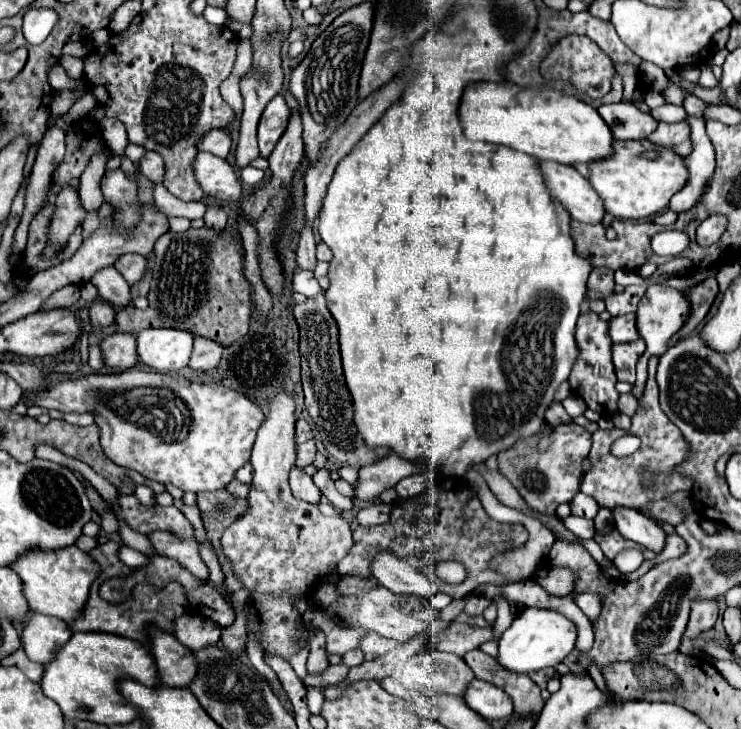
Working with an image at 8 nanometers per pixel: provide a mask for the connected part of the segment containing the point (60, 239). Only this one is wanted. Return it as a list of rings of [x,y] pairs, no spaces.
[[[64,188],[56,200],[56,212],[50,222],[50,236],[52,236],[50,240],[52,242],[46,248],[44,258],[54,258],[60,252],[60,248],[64,246],[72,230],[76,230],[76,226],[82,224],[84,216],[86,216],[86,210],[78,198],[78,192],[72,188]]]

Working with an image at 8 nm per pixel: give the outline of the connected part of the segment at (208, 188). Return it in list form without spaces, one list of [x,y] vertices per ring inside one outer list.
[[[200,152],[194,162],[194,174],[206,196],[226,202],[240,200],[242,184],[228,160],[208,152]]]

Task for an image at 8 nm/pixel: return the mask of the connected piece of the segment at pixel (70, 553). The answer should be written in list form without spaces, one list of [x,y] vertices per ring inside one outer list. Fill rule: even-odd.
[[[60,548],[52,552],[32,550],[24,554],[16,564],[10,566],[24,582],[24,592],[30,602],[30,608],[40,614],[60,618],[64,622],[74,622],[88,602],[90,586],[100,576],[100,566],[80,548]]]

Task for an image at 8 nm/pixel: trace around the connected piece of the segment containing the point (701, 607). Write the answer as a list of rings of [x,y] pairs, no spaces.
[[[712,598],[712,600],[694,600],[692,602],[692,612],[690,612],[690,622],[688,622],[688,628],[686,628],[686,634],[682,638],[682,644],[680,644],[680,652],[684,654],[698,654],[694,648],[692,648],[692,638],[696,638],[702,630],[708,630],[714,626],[718,618],[718,600]]]

